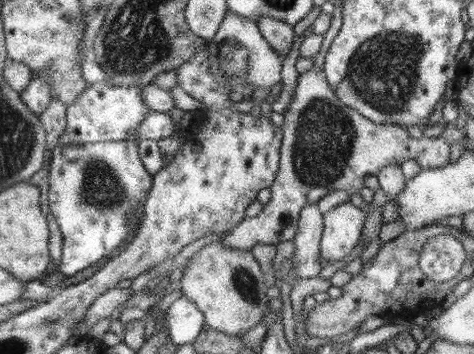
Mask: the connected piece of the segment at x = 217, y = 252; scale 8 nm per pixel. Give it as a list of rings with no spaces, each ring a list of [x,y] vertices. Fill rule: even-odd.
[[[213,241],[203,246],[198,253],[191,258],[191,263],[185,269],[185,275],[181,277],[178,286],[181,293],[190,299],[205,316],[205,324],[208,328],[225,333],[225,335],[238,337],[247,331],[255,329],[259,322],[267,321],[267,315],[271,313],[269,303],[273,300],[267,296],[269,285],[265,283],[263,271],[254,257],[253,250],[240,250],[227,247],[219,241]]]

